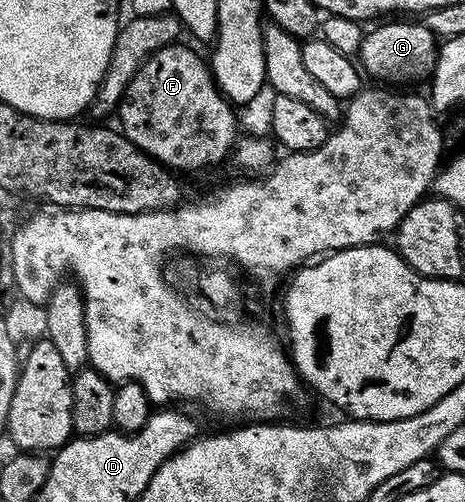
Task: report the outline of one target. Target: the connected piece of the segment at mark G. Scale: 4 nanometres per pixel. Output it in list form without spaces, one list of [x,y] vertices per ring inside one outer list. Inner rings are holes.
[[[399,19],[397,23],[385,23],[373,31],[368,30],[362,39],[357,54],[362,70],[370,77],[381,79],[383,83],[405,83],[424,77],[428,78],[438,61],[439,41],[424,23],[411,23],[409,19]]]

